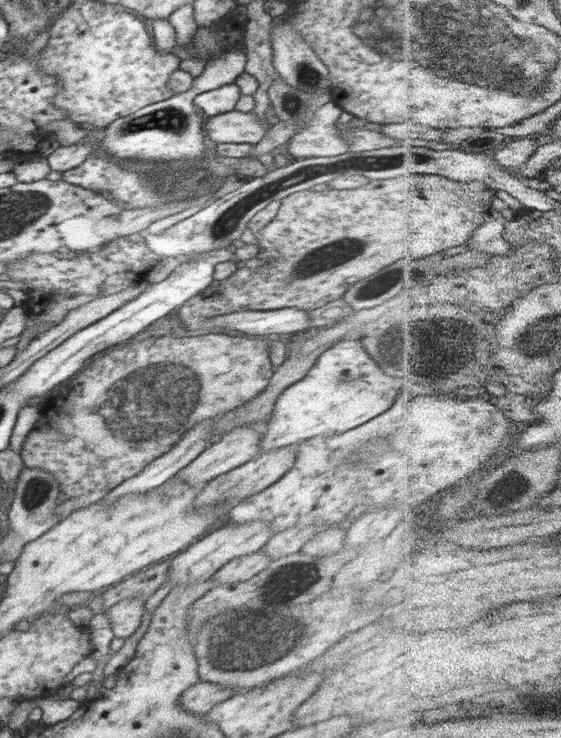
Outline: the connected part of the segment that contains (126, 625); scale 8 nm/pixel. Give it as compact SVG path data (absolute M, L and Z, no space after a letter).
M132 598L121 600L104 611L111 622L112 632L116 638L128 638L140 626L141 617L145 611L147 598Z

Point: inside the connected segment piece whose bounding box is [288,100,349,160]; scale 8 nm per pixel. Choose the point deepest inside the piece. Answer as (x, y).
(323, 139)

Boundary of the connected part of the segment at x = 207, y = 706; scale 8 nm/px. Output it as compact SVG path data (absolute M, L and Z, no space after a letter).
M202 681L189 686L182 694L182 709L191 714L205 714L216 704L232 698L237 693L233 686Z

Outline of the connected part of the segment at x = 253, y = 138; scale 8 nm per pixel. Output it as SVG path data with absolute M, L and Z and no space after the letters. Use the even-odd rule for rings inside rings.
M236 109L209 117L205 123L208 136L216 143L258 144L269 126L254 113Z

